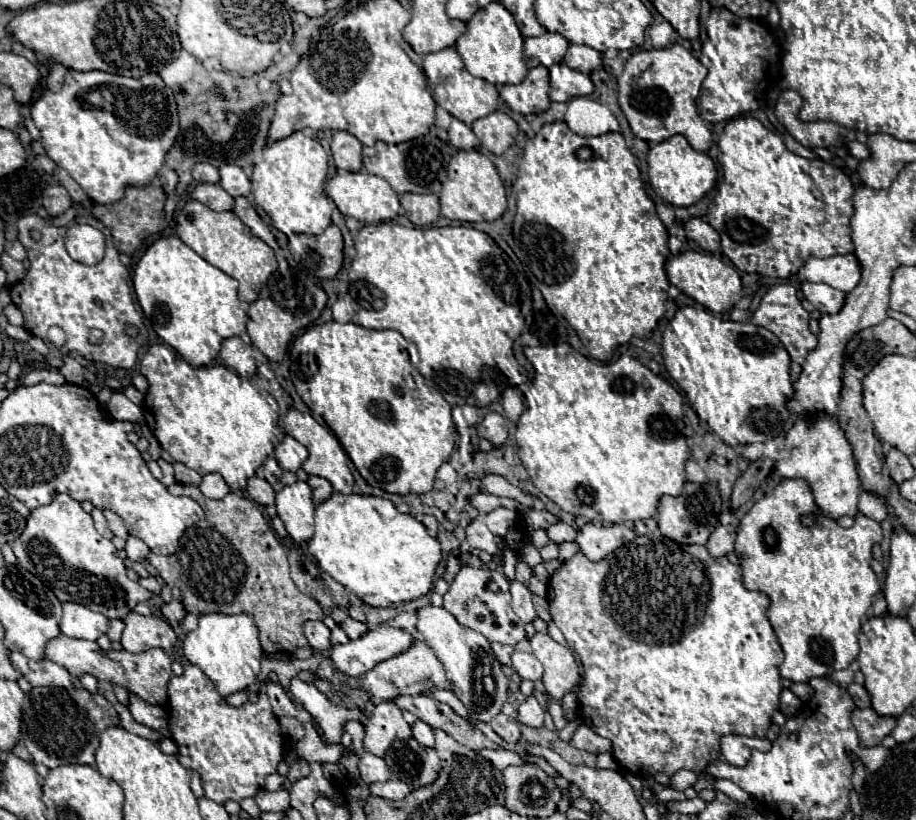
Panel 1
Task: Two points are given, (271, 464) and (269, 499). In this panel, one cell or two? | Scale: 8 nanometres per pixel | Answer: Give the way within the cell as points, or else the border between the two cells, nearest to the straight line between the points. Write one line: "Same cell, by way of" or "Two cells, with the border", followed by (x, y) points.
Two cells, with the border (255, 474), (257, 477), (266, 479), (270, 484), (275, 486)

